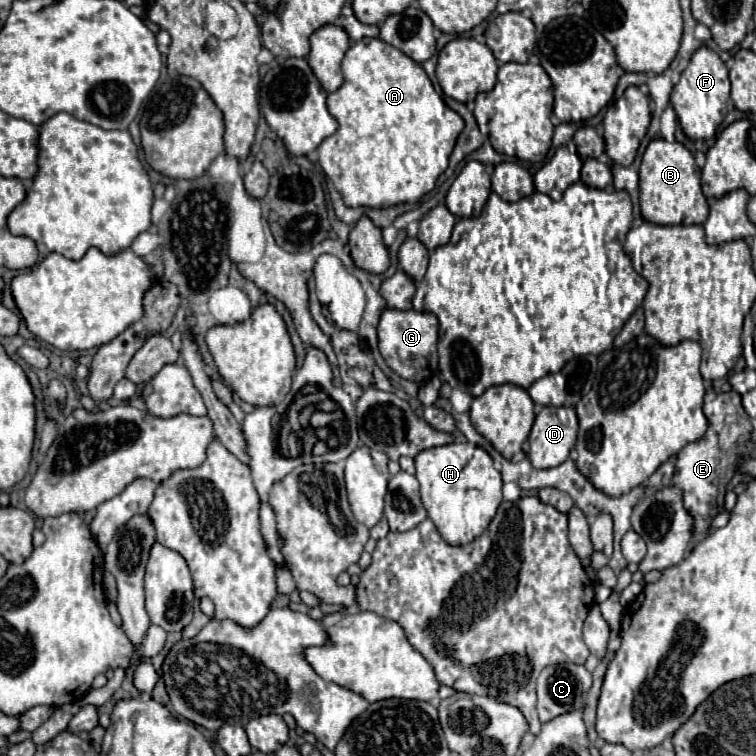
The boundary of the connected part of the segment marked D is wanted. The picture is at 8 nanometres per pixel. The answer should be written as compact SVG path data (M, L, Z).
M543 406L529 434L529 460L535 468L553 468L569 458L577 440L577 416L573 408Z

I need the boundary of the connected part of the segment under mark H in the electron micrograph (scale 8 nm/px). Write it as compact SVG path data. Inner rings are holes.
M469 442L445 444L423 450L415 456L417 480L421 484L421 502L427 510L427 518L435 524L441 538L451 546L469 544L475 540L495 516L501 496L501 476L493 466L491 456Z

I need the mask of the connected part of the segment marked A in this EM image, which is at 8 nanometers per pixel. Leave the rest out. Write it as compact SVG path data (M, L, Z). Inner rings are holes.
M379 38L351 44L343 58L343 76L343 86L327 96L339 130L319 146L323 172L351 208L417 202L445 172L463 118L445 106L421 64Z

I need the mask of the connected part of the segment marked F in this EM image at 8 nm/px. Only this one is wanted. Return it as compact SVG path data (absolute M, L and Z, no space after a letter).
M701 46L689 60L689 66L683 70L679 84L671 92L671 104L675 108L677 120L683 134L689 140L709 140L717 134L719 124L727 114L729 102L729 74L723 60L707 46Z

